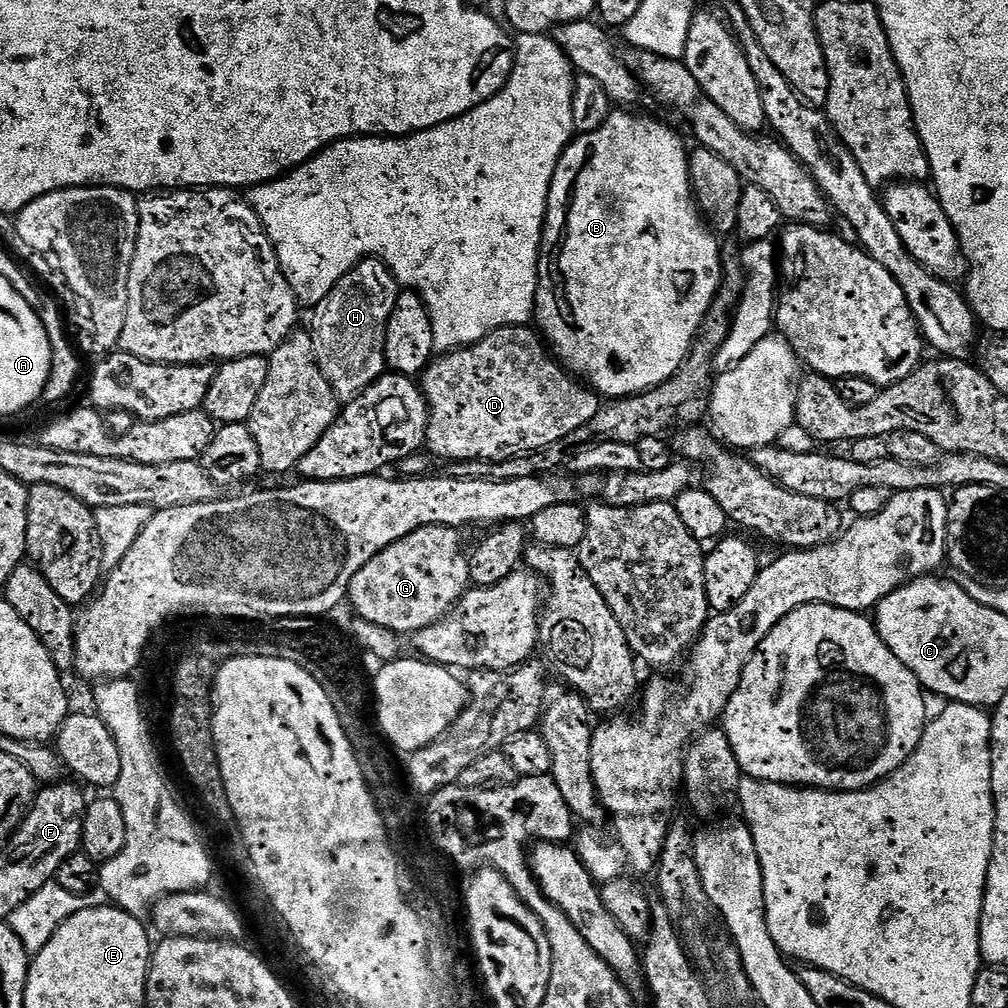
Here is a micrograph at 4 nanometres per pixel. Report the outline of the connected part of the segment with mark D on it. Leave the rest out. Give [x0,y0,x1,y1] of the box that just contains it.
[422,326,601,462]

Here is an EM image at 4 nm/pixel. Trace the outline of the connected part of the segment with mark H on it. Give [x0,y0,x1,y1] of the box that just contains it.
[311,258,401,402]

